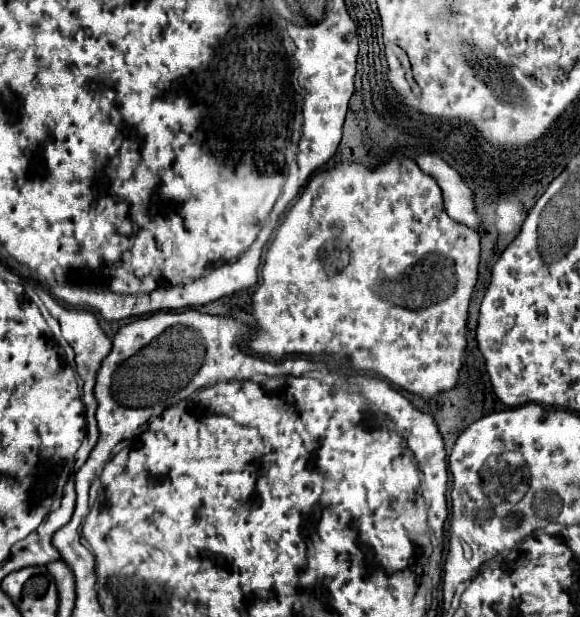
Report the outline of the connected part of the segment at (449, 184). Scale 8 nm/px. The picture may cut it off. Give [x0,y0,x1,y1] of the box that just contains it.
[415,153,481,231]

